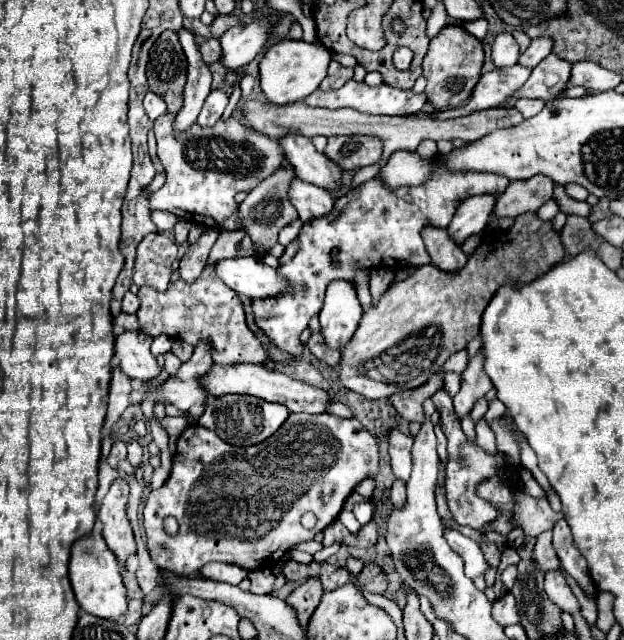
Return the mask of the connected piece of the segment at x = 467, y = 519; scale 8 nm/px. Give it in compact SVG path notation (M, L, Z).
M439 390L431 398L441 414L441 428L447 436L447 468L445 468L445 492L447 492L447 504L453 514L453 520L461 526L469 528L481 528L487 522L493 522L499 516L499 508L493 506L489 500L483 500L477 496L477 486L489 478L493 478L499 468L503 466L503 458L499 454L489 454L487 450L479 448L475 442L469 442L467 436L461 430L461 420L455 414L453 400L447 394L447 390Z

